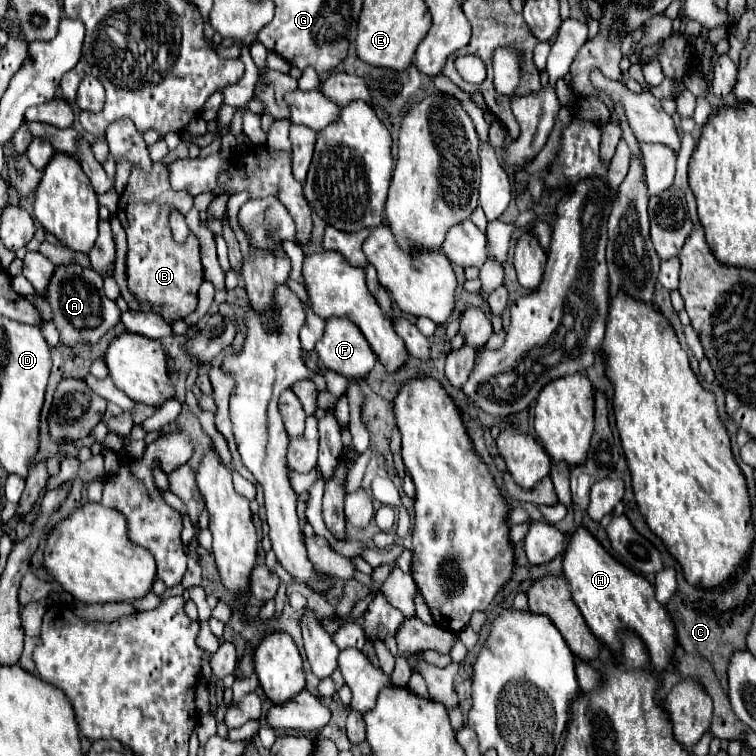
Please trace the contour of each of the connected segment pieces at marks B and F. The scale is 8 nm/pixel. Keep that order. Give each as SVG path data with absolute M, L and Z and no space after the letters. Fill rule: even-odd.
M154 162L154 174L146 178L142 170L132 170L128 186L124 188L118 212L126 234L128 234L128 258L126 274L130 292L150 304L152 312L162 316L164 322L176 322L186 318L196 310L198 304L198 286L204 280L204 268L200 262L200 242L196 236L190 236L188 242L176 244L172 230L168 226L170 208L176 208L180 214L186 214L194 204L194 198L186 190L174 190L168 182L168 170L164 162ZM130 190L158 190L158 198L144 202L144 198L132 198Z
M346 318L326 320L324 336L316 344L320 362L346 378L366 378L376 364L376 356L360 330Z

